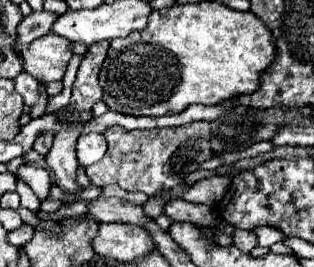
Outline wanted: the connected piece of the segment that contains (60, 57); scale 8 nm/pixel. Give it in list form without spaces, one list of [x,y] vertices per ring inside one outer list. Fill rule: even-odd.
[[[48,33],[22,49],[22,65],[38,83],[48,85],[50,81],[62,81],[72,55],[72,43],[68,39]]]

